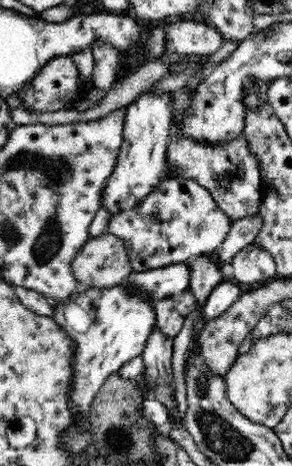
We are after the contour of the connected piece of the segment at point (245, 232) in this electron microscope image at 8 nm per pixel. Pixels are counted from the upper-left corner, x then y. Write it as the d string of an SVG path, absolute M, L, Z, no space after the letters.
M257 213L249 219L237 219L231 225L231 235L223 241L219 253L217 253L217 265L223 269L227 265L231 265L233 257L247 249L251 243L257 241L259 233L263 231L263 215Z

